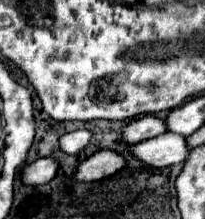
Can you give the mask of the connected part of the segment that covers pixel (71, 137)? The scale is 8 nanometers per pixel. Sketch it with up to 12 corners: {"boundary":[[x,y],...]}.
{"boundary":[[72,131],[60,137],[60,149],[78,155],[90,143],[90,131]]}

